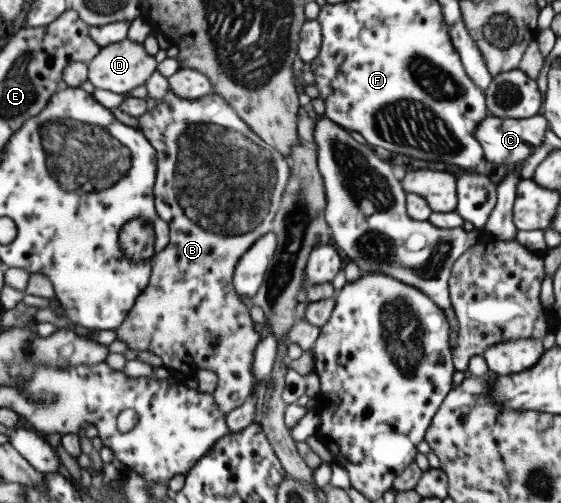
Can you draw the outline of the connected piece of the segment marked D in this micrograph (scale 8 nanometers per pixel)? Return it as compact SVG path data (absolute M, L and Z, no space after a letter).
M129 38L122 39L117 43L103 46L99 53L91 59L89 65L85 65L88 79L97 89L105 89L113 93L129 93L135 87L145 85L152 73L157 70L158 63L152 55L145 52L143 44L132 41Z

